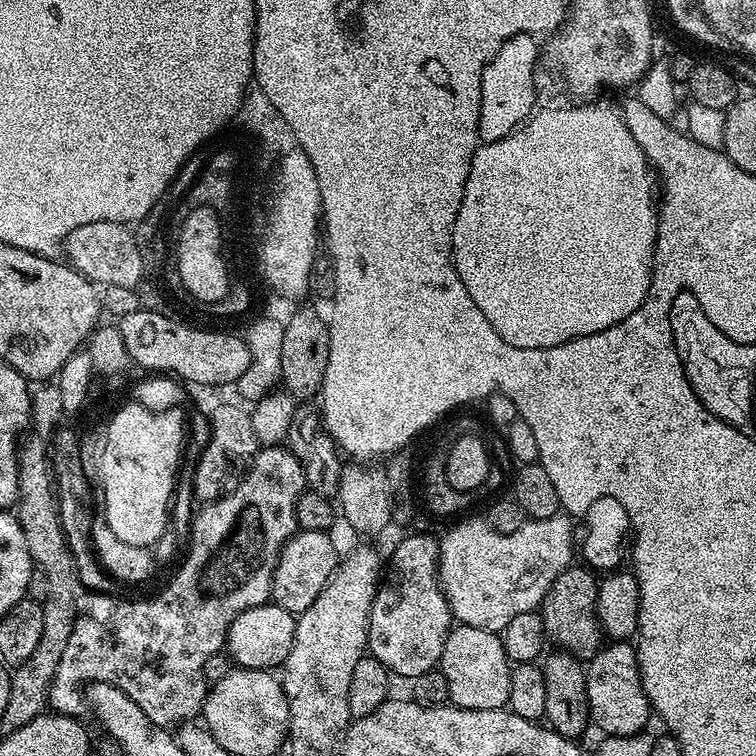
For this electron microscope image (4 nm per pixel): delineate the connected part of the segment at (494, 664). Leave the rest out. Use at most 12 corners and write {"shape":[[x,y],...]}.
{"shape":[[456,624],[438,670],[457,708],[508,703],[499,635]]}

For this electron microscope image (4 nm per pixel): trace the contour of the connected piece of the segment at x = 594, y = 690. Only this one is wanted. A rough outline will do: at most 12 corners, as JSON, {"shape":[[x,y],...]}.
{"shape":[[601,647],[586,664],[588,714],[605,737],[638,736],[650,705],[636,650]]}

